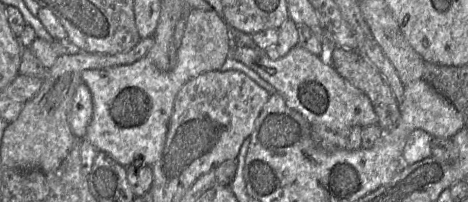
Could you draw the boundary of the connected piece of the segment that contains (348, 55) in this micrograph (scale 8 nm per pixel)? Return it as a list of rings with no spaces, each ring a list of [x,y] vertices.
[[[335,46],[331,64],[344,80],[369,97],[382,131],[393,130],[400,119],[398,102],[376,67],[358,51],[340,46]]]

